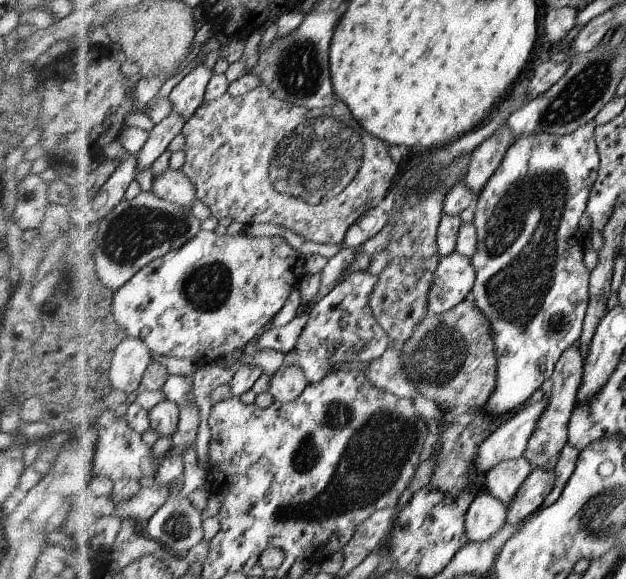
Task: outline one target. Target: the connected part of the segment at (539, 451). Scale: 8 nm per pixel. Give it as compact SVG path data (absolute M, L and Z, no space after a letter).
M576 343L561 355L551 375L553 387L549 400L534 428L534 439L530 439L530 445L526 447L526 455L524 455L532 465L543 470L552 470L555 467L562 448L568 443L567 427L571 413L575 409L577 387L581 384L583 365L583 357Z

